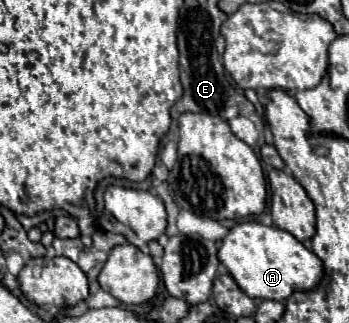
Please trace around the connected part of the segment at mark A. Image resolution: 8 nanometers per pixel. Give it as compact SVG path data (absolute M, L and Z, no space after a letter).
M256 221L234 225L222 239L218 257L238 287L252 299L284 301L296 291L312 291L324 279L324 263L288 231Z

